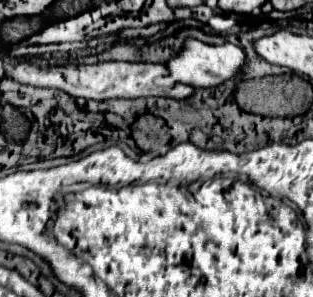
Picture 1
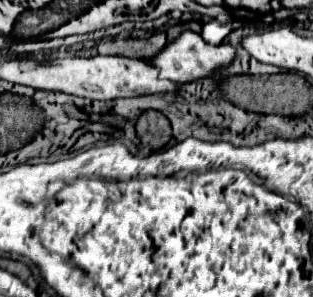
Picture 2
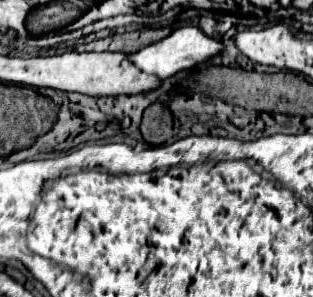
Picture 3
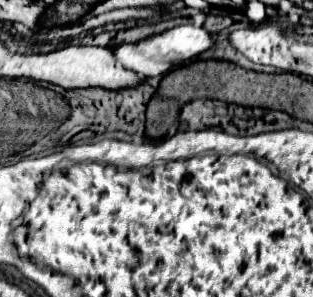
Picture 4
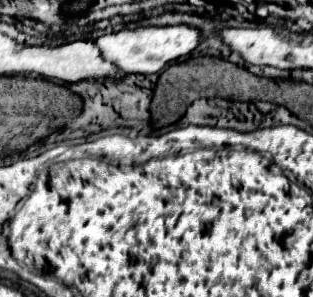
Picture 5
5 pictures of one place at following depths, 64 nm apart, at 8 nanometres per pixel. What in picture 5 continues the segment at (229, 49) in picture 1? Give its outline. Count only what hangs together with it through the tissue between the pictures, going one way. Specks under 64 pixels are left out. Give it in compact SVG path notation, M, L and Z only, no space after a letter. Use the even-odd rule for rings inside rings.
M136 26L104 34L94 40L102 56L114 62L126 74L154 74L170 60L190 54L200 42L200 32L190 26Z

